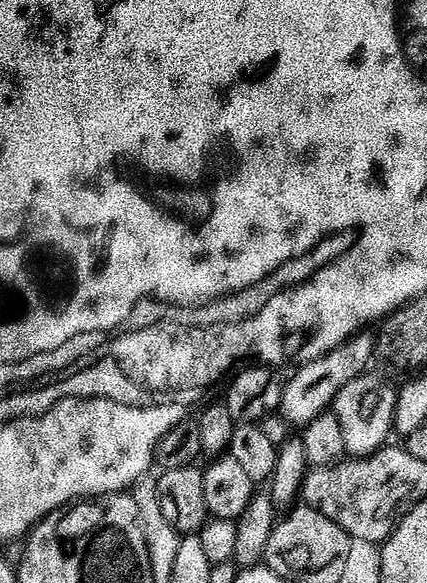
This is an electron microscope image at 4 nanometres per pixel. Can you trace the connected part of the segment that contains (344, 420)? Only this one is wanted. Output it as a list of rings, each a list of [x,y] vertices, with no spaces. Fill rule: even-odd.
[[[372,374],[358,376],[349,382],[337,394],[333,411],[341,422],[341,431],[345,437],[346,455],[351,458],[372,456],[388,447],[390,436],[393,436],[395,426],[395,407],[399,401],[396,385],[386,384]]]

